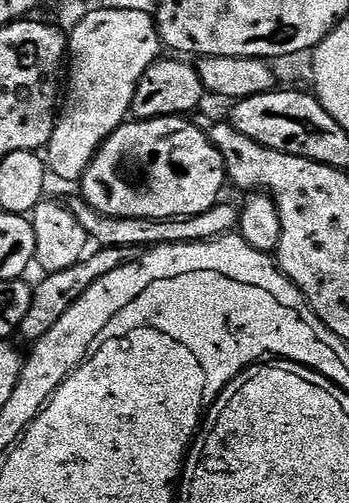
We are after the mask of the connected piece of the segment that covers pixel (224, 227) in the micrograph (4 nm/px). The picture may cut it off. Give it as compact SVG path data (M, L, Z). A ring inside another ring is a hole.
M74 195L72 199L69 198L68 204L72 215L76 216L91 240L101 248L132 246L140 249L156 245L194 244L197 241L213 240L215 237L225 237L233 234L238 228L238 216L240 214L237 204L225 205L225 203L219 203L194 217L174 218L172 220L136 220L134 217L106 217L91 207L80 195Z

